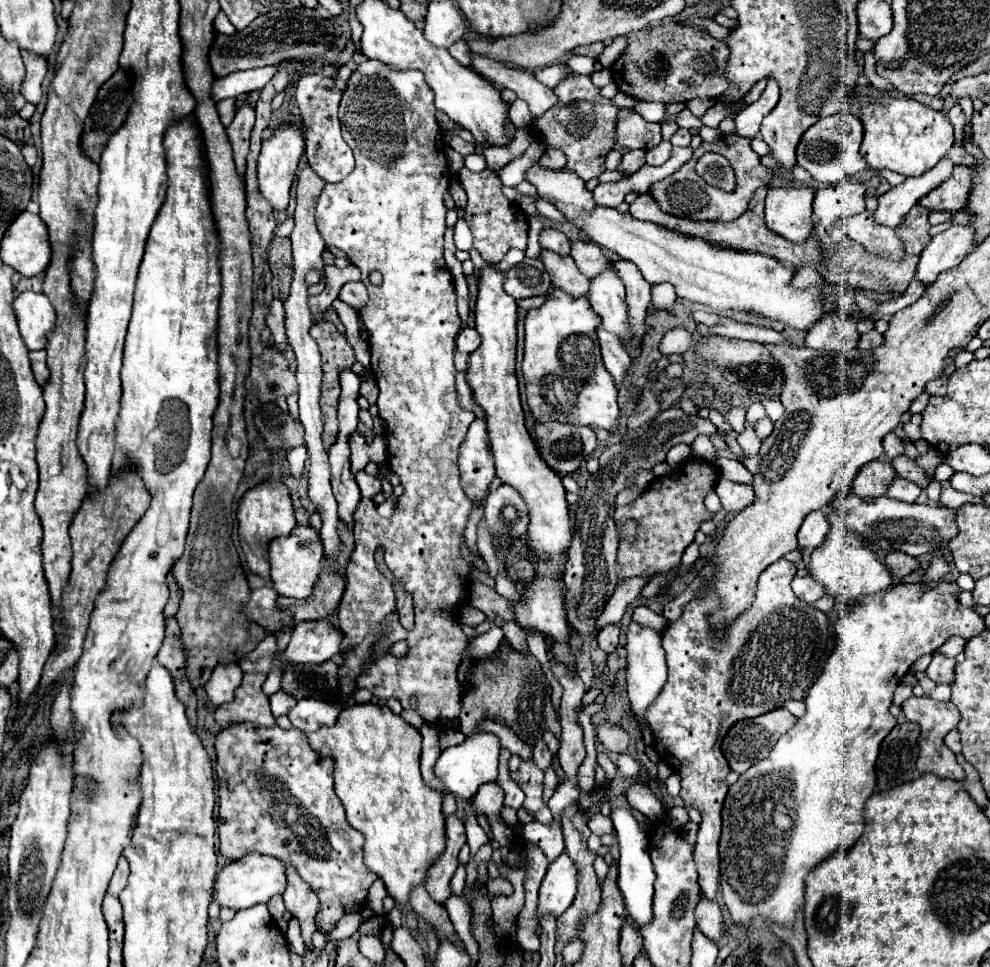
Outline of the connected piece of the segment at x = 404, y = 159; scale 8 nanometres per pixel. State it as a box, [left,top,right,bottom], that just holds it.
[316,60,478,730]

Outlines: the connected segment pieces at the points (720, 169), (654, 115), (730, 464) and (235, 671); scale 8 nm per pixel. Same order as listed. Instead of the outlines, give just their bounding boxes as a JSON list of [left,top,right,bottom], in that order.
[[696,154,736,192],[634,101,665,122],[716,458,752,484],[206,664,242,706]]

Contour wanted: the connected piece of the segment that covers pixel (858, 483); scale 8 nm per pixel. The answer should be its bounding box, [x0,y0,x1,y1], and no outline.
[852,460,896,498]

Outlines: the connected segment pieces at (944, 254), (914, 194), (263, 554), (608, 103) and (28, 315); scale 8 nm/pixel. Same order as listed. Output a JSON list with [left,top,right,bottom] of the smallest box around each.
[[914,224,972,286],[874,158,952,228],[238,480,296,582],[532,72,620,182],[14,292,56,350]]

